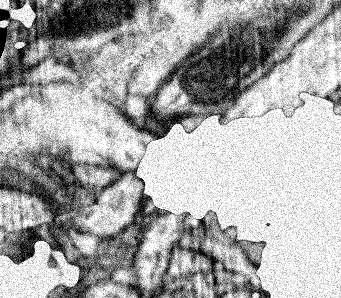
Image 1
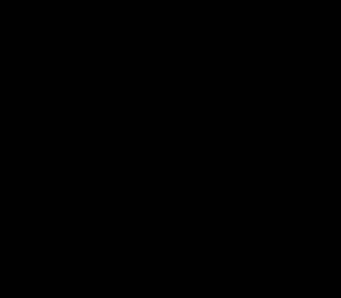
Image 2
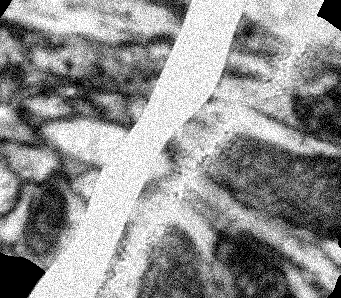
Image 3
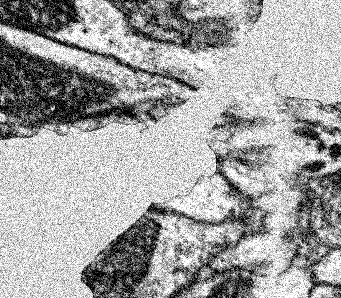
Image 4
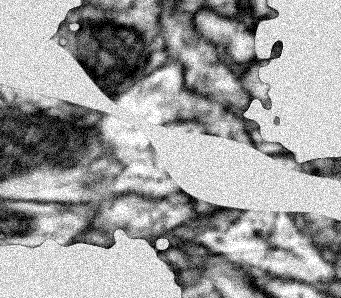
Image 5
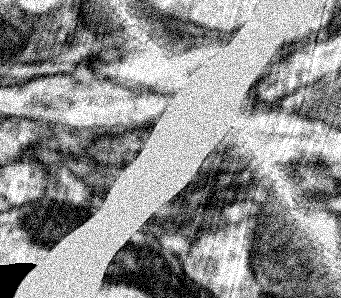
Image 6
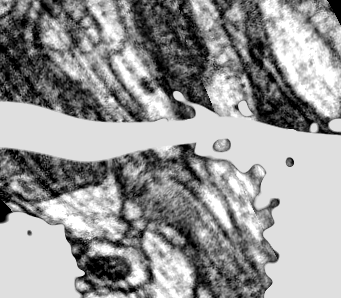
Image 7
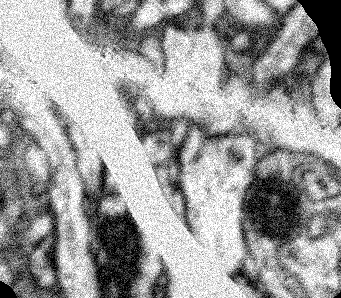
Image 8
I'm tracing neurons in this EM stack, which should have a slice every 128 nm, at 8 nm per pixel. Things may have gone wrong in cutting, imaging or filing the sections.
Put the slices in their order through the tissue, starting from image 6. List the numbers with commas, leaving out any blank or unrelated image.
6, 7, 3, 4, 5, 8, 1

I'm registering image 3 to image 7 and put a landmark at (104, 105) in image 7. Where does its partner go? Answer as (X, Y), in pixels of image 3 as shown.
(196, 240)

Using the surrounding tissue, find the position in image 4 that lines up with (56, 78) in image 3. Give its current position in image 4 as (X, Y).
(306, 168)

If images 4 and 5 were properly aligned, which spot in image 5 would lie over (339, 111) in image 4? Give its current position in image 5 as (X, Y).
(266, 279)

